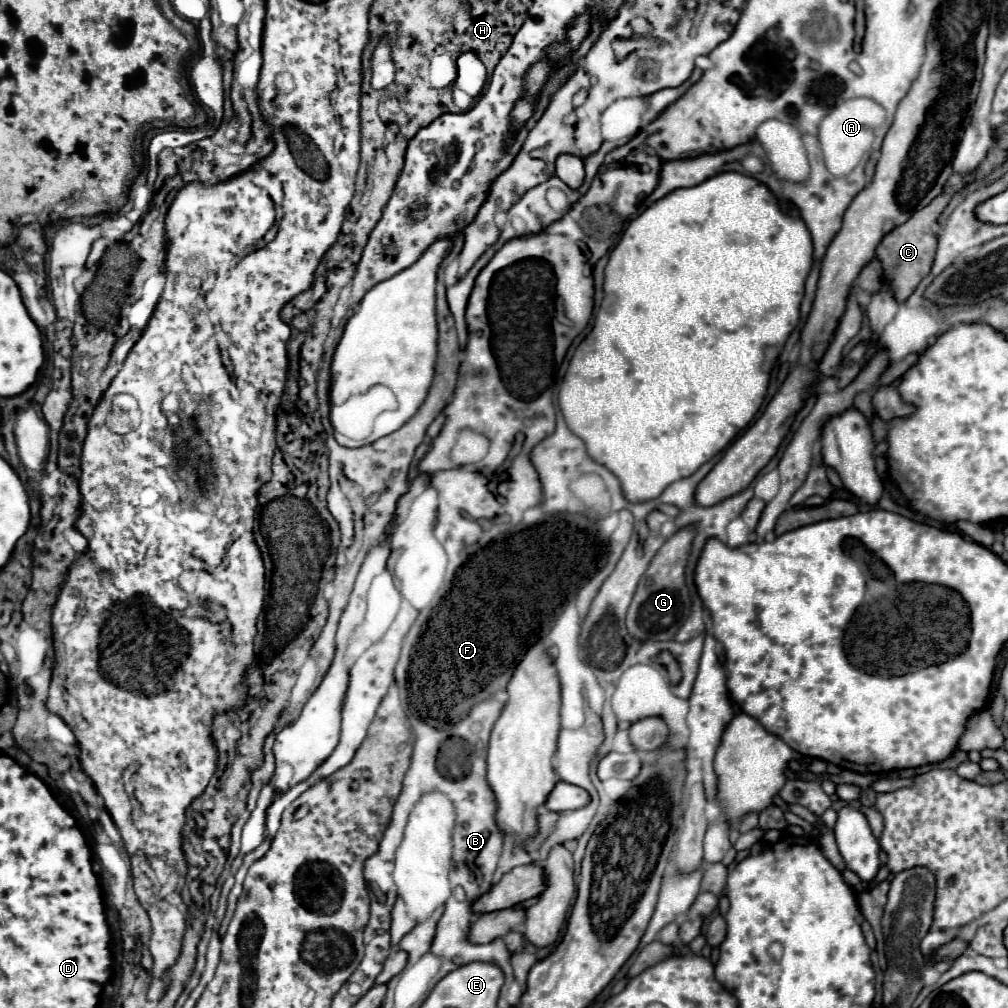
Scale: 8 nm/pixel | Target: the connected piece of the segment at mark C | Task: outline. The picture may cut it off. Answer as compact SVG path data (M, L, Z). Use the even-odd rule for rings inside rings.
M951 175L949 181L947 181L947 193L935 197L925 209L921 209L919 213L915 213L909 221L905 221L903 225L895 227L893 231L889 231L881 243L877 245L877 257L881 259L883 263L883 269L885 269L885 279L889 281L889 285L893 287L895 291L895 299L899 303L903 303L911 293L913 289L917 287L917 283L929 273L931 265L933 265L933 255L935 255L935 247L937 247L937 237L933 235L931 231L931 223L937 221L939 213L943 211L943 207L949 203L951 195L957 193L959 189L963 189L965 183L961 183L961 177L959 175Z

